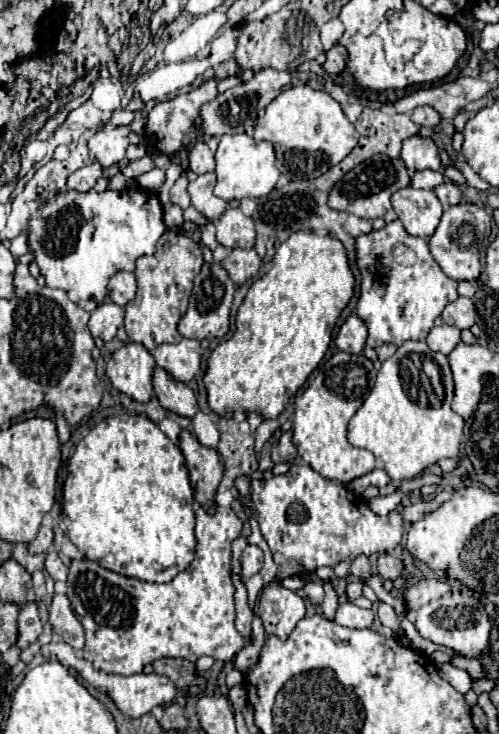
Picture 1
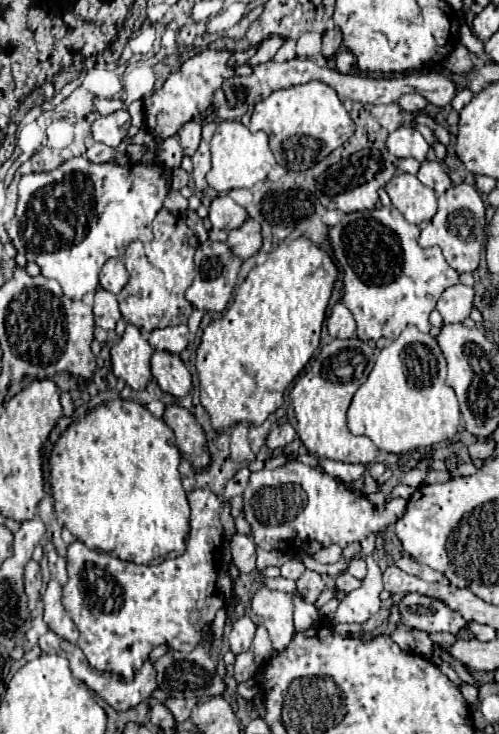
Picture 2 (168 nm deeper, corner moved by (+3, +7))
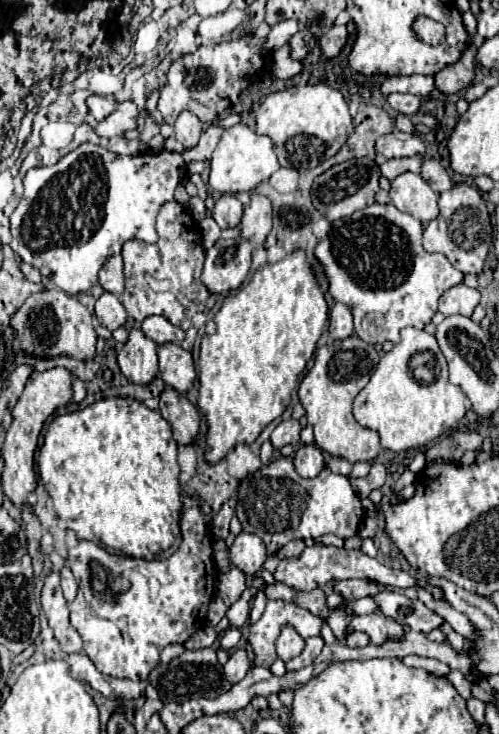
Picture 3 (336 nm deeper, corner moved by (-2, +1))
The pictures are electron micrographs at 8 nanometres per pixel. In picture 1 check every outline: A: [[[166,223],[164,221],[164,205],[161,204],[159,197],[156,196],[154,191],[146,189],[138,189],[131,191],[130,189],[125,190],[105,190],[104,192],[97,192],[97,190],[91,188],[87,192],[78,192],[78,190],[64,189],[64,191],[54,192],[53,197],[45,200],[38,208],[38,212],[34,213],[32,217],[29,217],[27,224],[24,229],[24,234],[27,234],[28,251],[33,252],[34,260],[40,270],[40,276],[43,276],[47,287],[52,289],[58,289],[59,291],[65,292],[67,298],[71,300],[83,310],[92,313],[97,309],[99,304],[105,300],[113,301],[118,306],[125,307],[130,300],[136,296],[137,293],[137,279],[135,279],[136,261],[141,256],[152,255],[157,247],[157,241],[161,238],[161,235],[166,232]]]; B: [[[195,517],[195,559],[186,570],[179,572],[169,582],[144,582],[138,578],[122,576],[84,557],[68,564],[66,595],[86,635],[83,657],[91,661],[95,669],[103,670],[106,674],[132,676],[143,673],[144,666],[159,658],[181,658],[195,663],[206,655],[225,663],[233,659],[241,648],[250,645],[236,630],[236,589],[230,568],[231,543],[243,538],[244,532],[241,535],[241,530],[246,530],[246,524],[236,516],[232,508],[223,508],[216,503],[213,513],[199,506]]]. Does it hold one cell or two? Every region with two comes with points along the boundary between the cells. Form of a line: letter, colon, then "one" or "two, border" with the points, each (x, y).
A: two, border (132, 272), (120, 270), (108, 280), (106, 286), (107, 299)
B: one

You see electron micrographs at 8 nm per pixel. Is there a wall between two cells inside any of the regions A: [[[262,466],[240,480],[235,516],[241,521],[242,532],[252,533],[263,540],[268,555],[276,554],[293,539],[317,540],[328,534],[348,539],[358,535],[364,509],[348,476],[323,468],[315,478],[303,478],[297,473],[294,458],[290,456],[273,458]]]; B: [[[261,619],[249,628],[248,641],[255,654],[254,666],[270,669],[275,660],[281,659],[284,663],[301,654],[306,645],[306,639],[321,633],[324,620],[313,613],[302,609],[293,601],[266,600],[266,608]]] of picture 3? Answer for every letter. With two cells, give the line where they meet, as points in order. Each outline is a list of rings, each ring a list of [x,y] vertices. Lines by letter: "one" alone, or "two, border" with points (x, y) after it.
A: one
B: two, border (305, 640), (291, 626), (285, 624), (275, 641), (275, 651), (278, 658)

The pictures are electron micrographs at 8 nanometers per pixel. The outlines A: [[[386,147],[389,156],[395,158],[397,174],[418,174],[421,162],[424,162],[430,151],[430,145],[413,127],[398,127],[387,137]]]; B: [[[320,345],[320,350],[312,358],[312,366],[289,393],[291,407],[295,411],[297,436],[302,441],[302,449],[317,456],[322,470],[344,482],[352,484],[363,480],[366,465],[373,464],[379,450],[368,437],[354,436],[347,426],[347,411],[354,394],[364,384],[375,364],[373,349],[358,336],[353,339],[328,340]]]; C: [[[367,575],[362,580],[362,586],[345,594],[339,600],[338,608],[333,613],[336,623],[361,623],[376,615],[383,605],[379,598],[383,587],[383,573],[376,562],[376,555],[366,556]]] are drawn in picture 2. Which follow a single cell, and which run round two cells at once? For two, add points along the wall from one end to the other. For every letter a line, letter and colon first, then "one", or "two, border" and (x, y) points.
A: two, border (395, 160), (397, 158), (413, 157), (421, 161)
B: two, border (318, 459), (322, 457), (365, 465)
C: one

